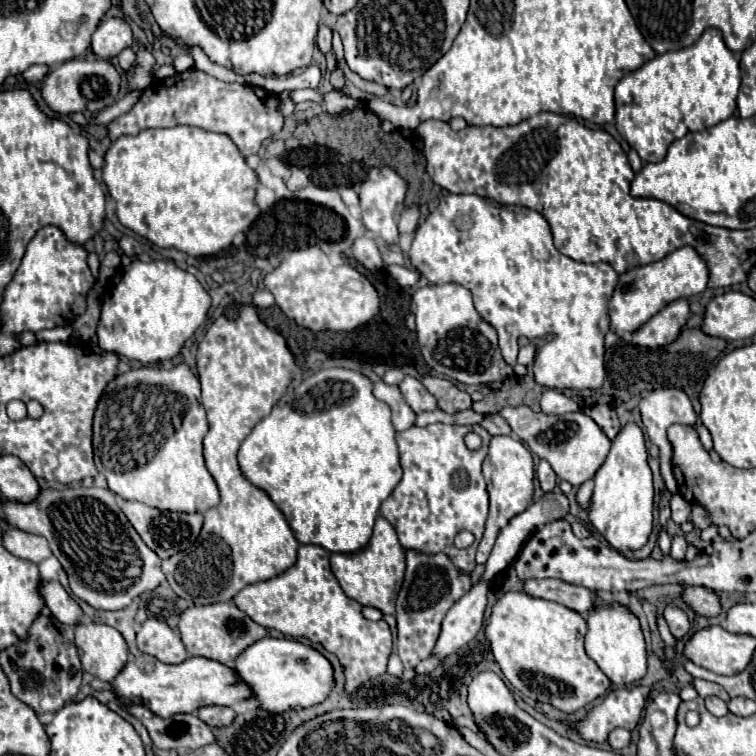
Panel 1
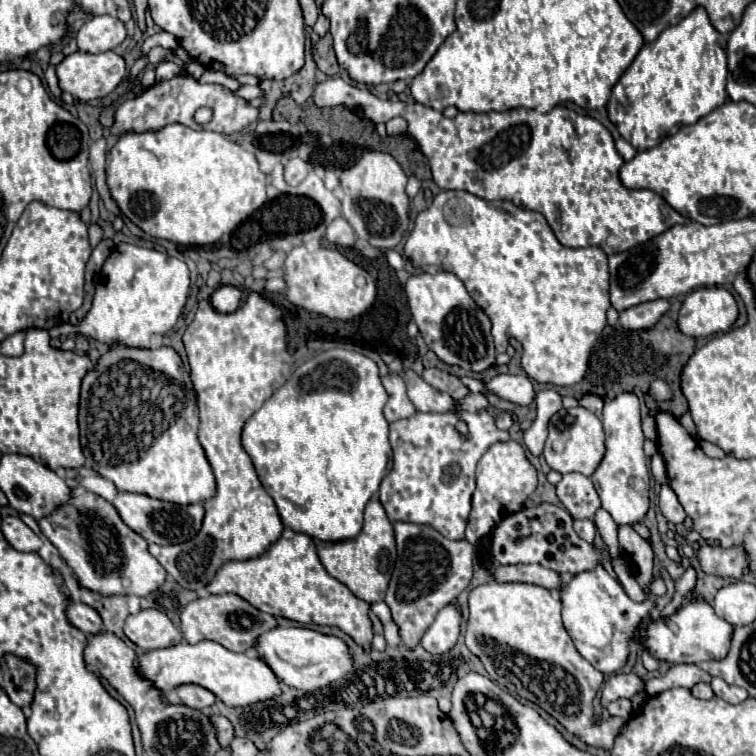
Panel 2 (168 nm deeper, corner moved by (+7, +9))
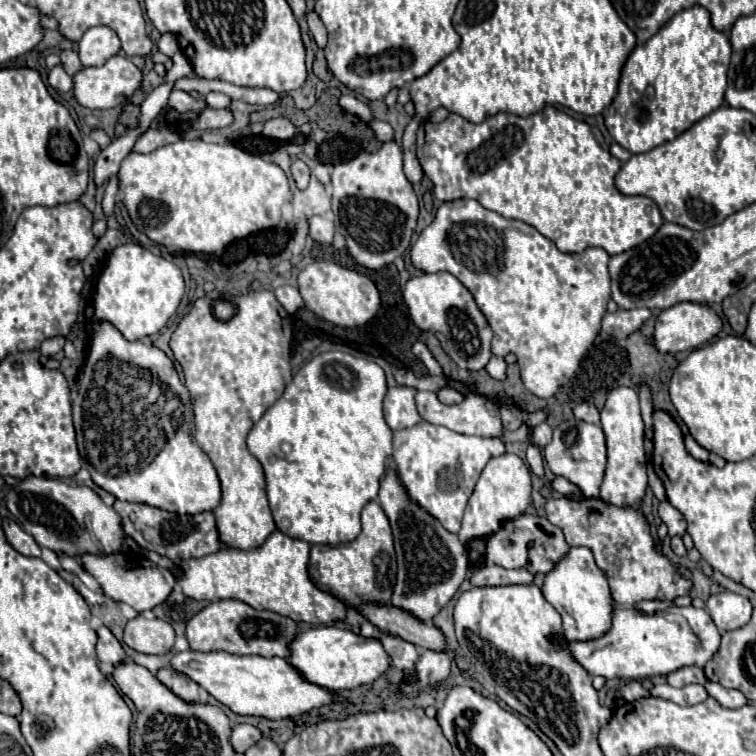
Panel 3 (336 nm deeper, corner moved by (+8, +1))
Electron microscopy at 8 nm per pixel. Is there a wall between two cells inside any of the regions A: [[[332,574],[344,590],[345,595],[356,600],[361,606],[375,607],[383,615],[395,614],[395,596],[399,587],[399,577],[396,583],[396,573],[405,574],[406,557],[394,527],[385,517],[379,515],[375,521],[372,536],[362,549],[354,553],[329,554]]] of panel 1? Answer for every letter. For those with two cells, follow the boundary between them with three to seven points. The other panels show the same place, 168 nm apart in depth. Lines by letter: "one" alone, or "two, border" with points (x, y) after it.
A: one

